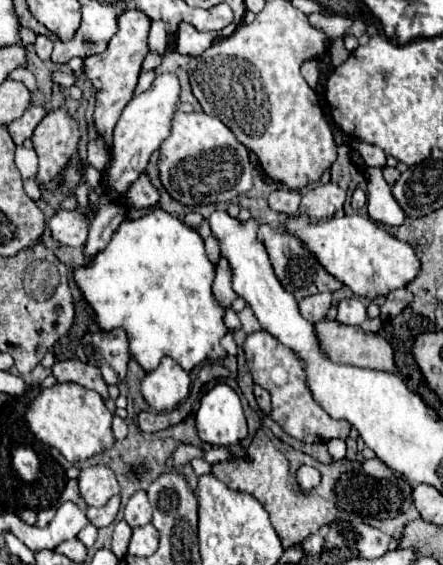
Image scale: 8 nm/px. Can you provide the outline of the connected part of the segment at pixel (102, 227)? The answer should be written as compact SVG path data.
M103 205L95 219L91 221L89 229L89 239L85 243L85 259L91 261L99 251L103 251L111 239L111 235L117 231L121 221L127 217L127 209L123 205Z

